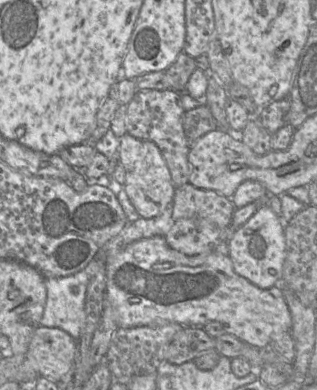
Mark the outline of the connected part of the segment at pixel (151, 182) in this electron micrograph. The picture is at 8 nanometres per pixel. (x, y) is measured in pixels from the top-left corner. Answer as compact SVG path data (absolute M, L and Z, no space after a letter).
M124 134L119 138L119 162L125 169L123 188L141 217L156 217L172 203L176 188L166 161L154 142Z

